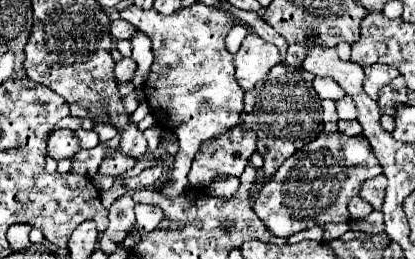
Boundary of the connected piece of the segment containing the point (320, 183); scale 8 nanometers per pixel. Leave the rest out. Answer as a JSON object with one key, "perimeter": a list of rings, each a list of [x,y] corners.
{"perimeter":[[[320,133],[298,153],[288,157],[274,177],[260,189],[254,213],[276,237],[290,237],[298,231],[324,223],[348,223],[348,201],[358,195],[362,181],[382,173],[366,137],[348,137],[344,133]]]}

